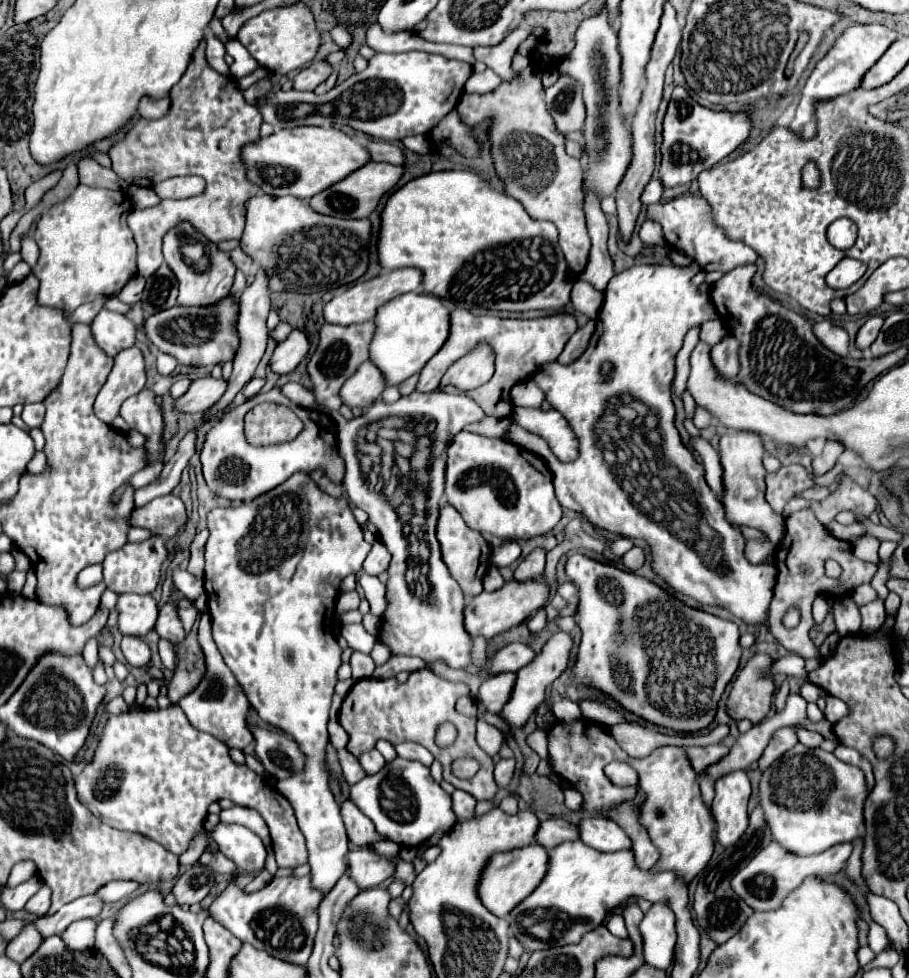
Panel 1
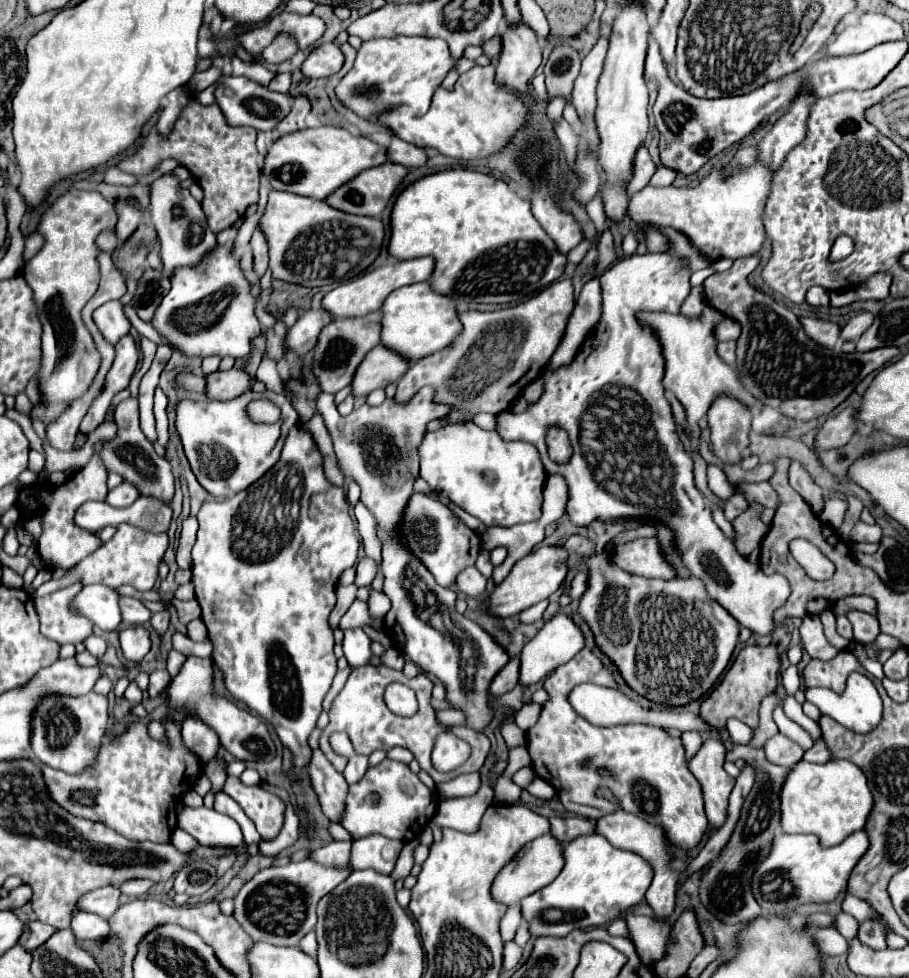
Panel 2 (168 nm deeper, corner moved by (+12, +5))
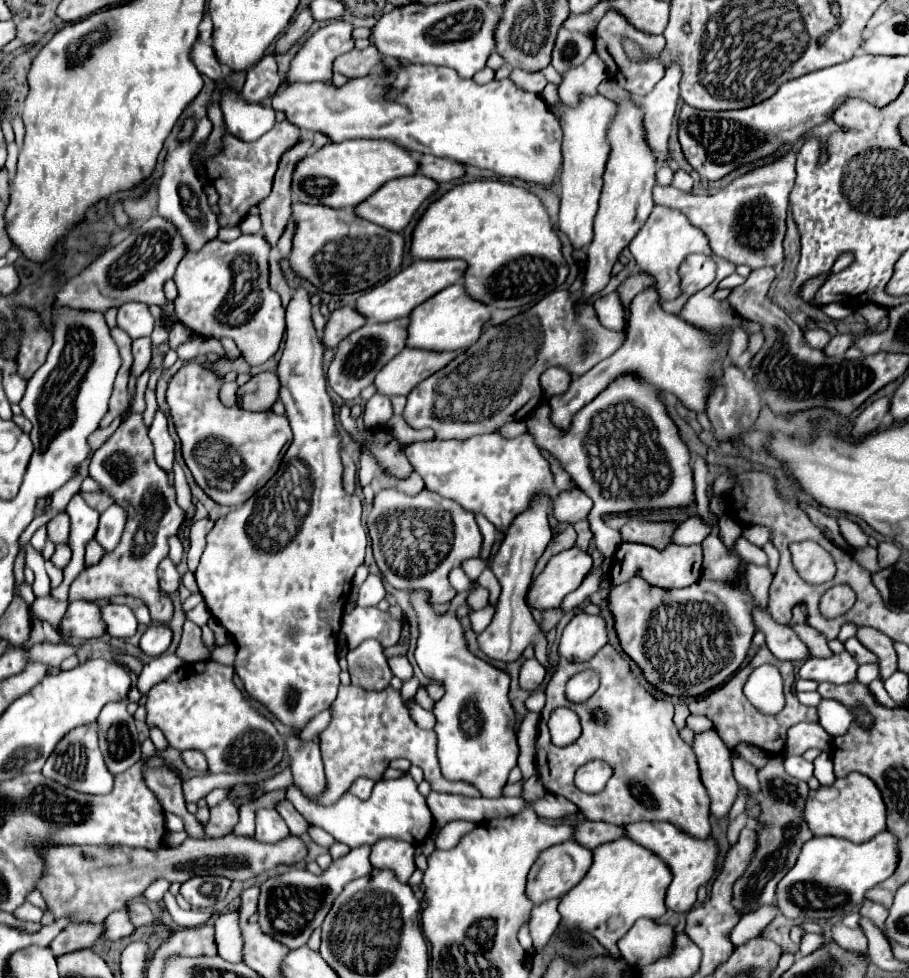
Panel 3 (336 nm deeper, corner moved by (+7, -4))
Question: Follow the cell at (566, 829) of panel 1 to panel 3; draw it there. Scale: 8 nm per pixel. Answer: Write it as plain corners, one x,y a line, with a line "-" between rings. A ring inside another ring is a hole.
580,822
575,825
574,830
574,840
588,850
594,850
600,844
606,844
624,836
622,826
614,826
606,822

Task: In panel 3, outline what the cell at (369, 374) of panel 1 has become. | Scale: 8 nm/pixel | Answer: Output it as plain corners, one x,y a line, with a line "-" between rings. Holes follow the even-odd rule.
404,348
378,372
378,376
374,378
374,386
378,394
384,396
406,396
418,382
444,368
454,356
458,356
458,352
436,354

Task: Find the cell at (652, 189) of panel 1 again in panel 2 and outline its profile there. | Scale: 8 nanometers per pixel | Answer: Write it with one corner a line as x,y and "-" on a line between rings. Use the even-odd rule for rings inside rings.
659,165
657,173
651,177
649,183
655,185
655,187
663,187
663,185
671,185
675,181
675,177
677,177
677,171
675,169
669,169
665,165

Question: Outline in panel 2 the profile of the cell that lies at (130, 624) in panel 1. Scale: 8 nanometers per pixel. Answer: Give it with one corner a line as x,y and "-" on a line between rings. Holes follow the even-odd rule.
87,585
71,601
71,611
91,619
101,631
115,631
121,623
119,595
115,589
105,585

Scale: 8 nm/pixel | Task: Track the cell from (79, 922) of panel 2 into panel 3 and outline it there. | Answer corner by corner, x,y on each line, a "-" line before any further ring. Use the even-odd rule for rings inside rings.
124,910
112,912
102,924
104,924
102,940
110,940
110,942
120,940
124,936
130,936
134,932
134,926
128,920
128,912
124,912

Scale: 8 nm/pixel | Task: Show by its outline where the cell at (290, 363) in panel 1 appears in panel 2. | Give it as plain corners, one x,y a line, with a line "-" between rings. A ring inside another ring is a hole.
323,307
317,309
317,311
315,311
315,309
305,311
305,313
299,317
299,321
287,331
285,347
297,351
299,355
309,353
309,351
315,347
317,339
319,339
319,331
321,331
327,323
331,323
333,319
335,319
335,317
333,317
329,311
325,311

